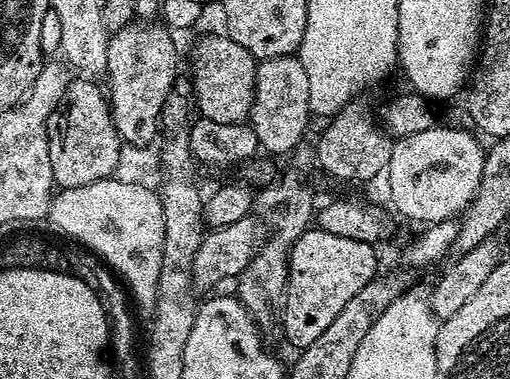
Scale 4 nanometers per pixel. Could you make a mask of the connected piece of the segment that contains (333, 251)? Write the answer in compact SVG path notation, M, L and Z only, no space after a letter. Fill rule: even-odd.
M320 229L304 231L289 254L289 284L285 287L279 327L294 349L311 345L339 317L343 305L378 274L374 244L351 241L323 233Z

